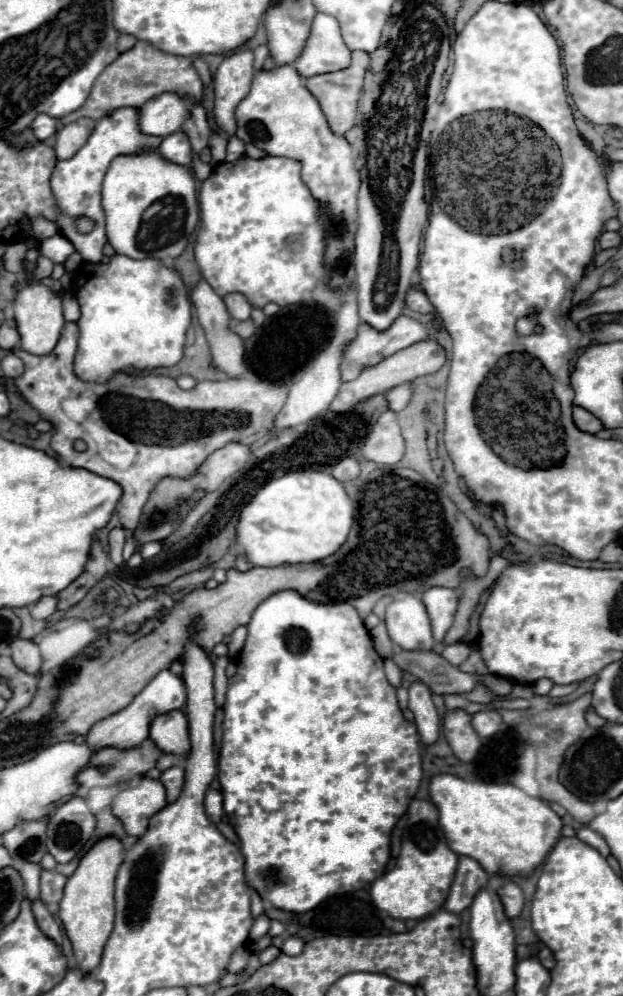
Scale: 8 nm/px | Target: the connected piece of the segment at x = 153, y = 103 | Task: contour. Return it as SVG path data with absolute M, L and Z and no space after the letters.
M160 94L160 98L152 98L140 108L138 128L142 134L164 138L164 136L170 136L180 130L180 126L184 122L184 114L188 114L188 102L184 102L184 98L176 98L176 94Z

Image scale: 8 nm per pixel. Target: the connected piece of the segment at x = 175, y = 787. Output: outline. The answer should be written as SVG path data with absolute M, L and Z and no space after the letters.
M172 766L168 770L162 772L160 776L160 782L164 782L166 786L166 798L168 802L174 802L184 786L184 768L182 766Z

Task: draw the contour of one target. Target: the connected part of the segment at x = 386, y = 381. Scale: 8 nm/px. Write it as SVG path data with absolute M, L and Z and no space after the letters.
M430 338L430 340L424 340L424 342L418 342L418 344L412 344L384 360L380 360L378 364L374 366L366 366L360 370L358 378L354 380L348 380L340 386L340 392L338 396L332 400L332 412L350 412L358 402L374 396L374 394L384 394L388 390L392 390L394 386L400 386L404 382L412 382L416 380L418 376L424 376L424 374L432 374L432 372L438 372L442 368L442 364L446 362L446 354L444 350L440 348L440 344Z

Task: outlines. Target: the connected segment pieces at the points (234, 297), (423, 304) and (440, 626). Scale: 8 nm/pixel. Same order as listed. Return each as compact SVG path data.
M228 294L228 296L224 296L224 304L228 308L228 314L234 320L248 320L250 318L252 306L248 304L248 300L242 294Z
M410 290L408 292L408 298L406 298L406 306L416 310L416 312L426 312L426 314L434 314L436 308L432 306L432 302L428 300L428 296L424 292L418 292L418 290Z
M430 588L426 594L422 594L422 602L426 598L426 612L432 622L432 636L434 642L440 644L452 626L456 606L458 606L458 596L452 588Z

